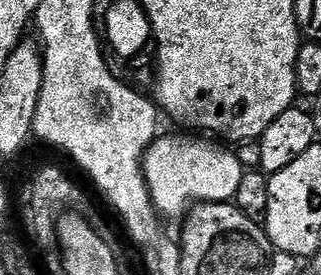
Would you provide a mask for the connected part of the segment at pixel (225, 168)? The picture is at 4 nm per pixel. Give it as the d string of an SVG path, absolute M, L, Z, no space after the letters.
M169 134L166 138L158 136L145 153L145 183L157 213L165 220L180 219L190 207L199 202L227 202L236 199L239 180L243 180L245 175L232 149L224 150L216 146L221 144L201 136L189 137L193 138L184 138L181 134Z

